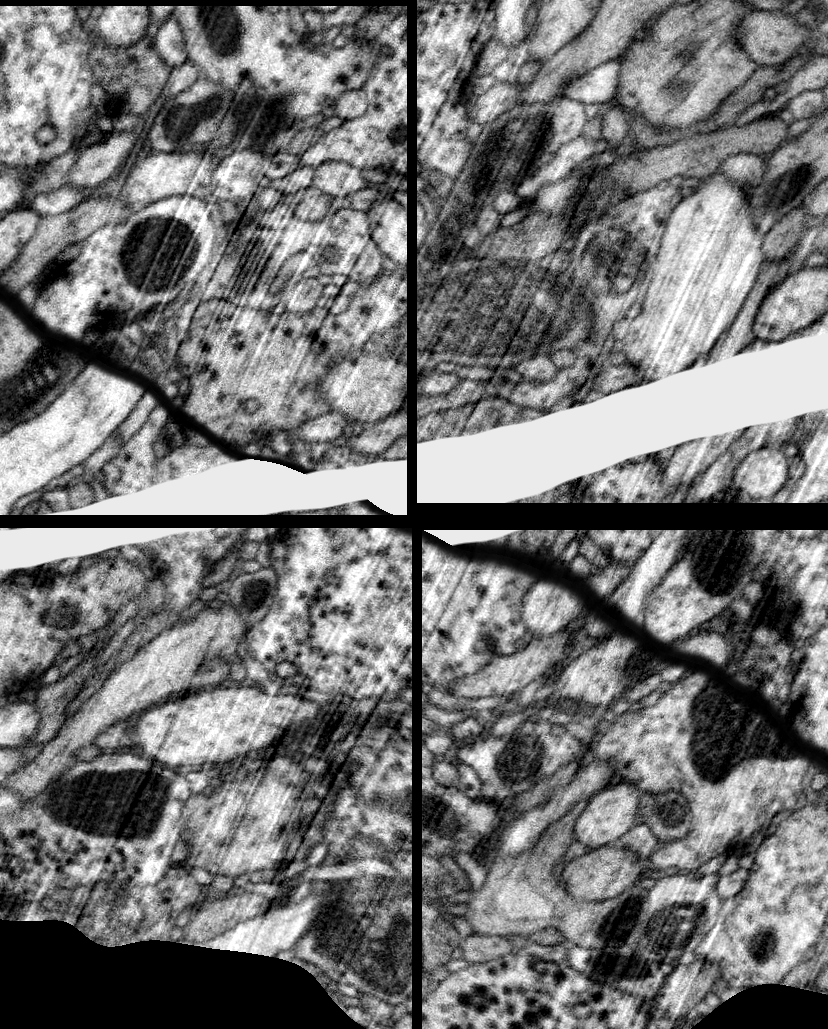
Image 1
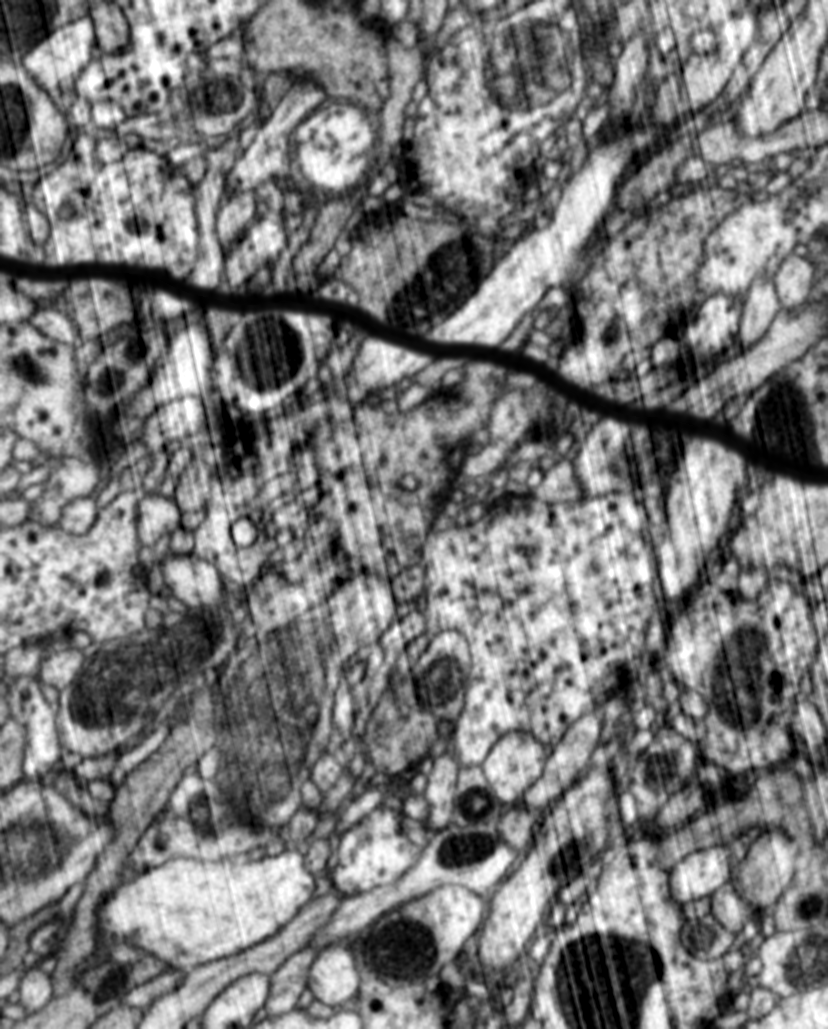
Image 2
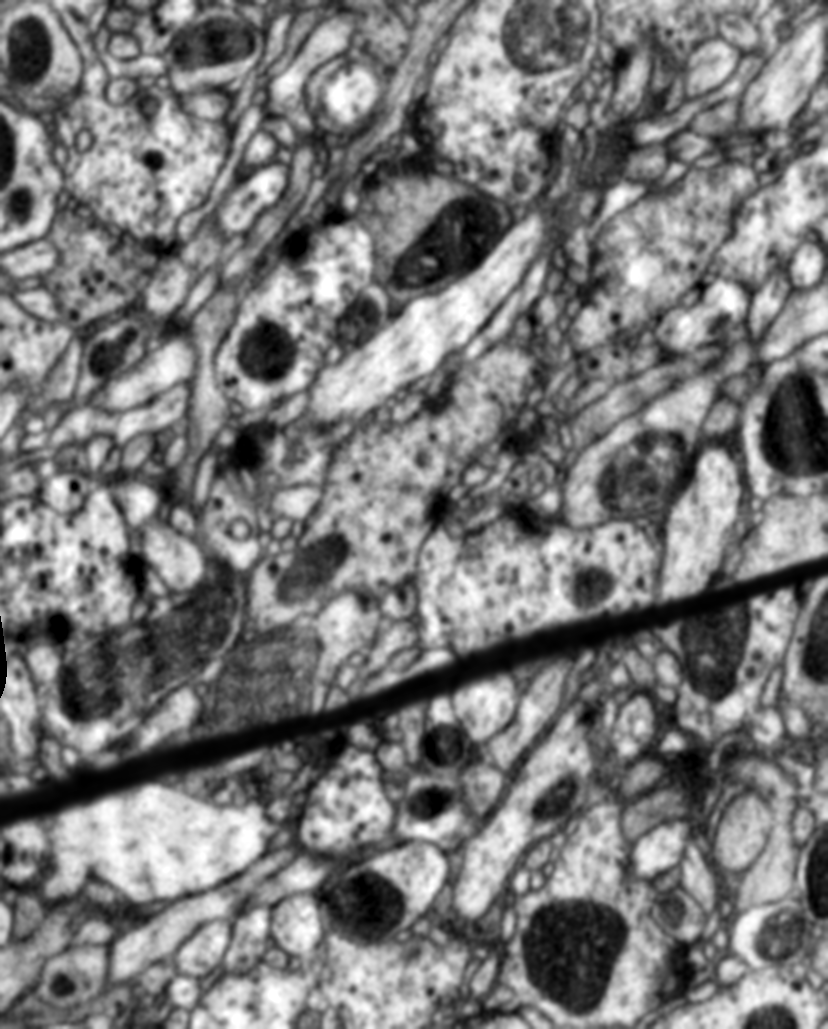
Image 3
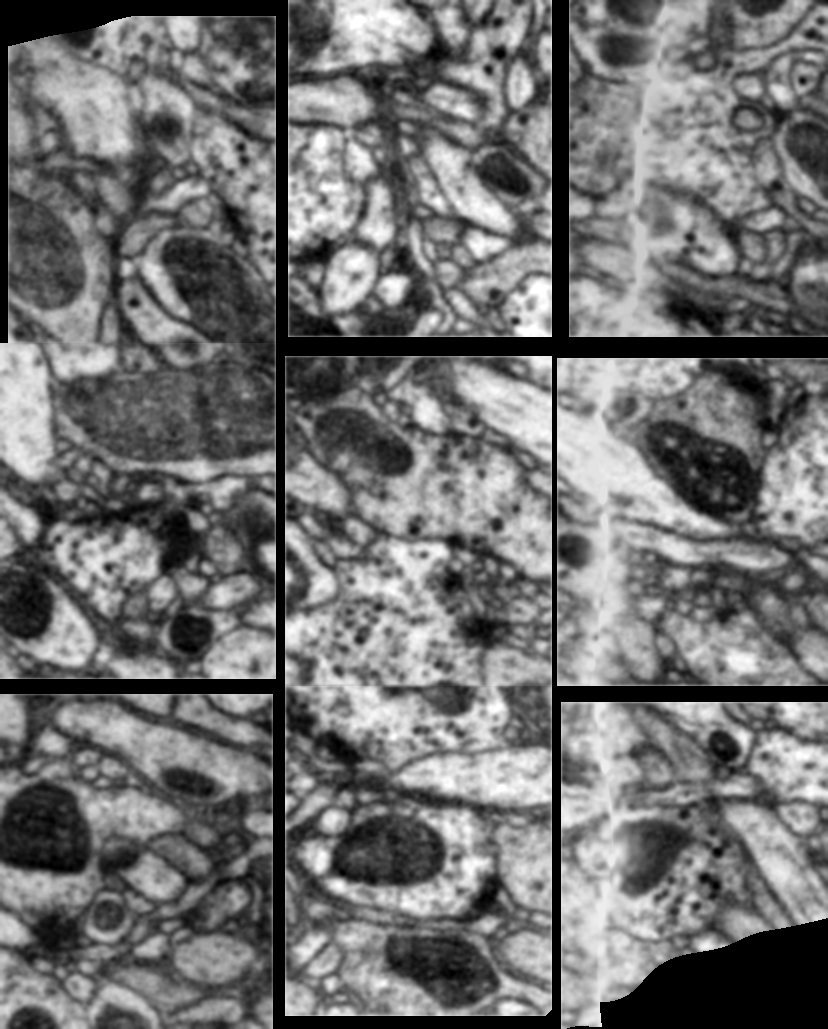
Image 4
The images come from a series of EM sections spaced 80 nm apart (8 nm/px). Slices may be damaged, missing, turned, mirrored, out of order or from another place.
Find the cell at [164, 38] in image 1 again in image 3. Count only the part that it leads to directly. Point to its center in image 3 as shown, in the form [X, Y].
[38, 302]

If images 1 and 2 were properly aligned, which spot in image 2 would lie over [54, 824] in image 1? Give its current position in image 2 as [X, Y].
[812, 376]

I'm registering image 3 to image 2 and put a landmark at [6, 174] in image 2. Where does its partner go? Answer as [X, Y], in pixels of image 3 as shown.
[22, 105]

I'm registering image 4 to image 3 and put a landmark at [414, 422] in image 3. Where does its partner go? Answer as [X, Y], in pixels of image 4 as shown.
[537, 497]

